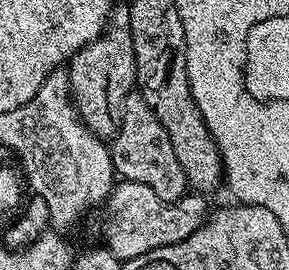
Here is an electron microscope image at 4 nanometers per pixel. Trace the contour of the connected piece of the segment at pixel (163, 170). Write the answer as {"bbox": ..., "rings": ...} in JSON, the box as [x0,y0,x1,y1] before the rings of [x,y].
{"bbox":[111,90,186,204],"rings":[[[136,90],[129,93],[123,106],[121,128],[111,141],[111,155],[113,171],[121,180],[139,182],[139,186],[149,187],[163,204],[176,204],[186,195],[183,166],[179,166],[179,158],[175,158],[171,138],[167,138],[167,130],[163,130],[155,118],[155,110],[143,102],[141,93]]]}

